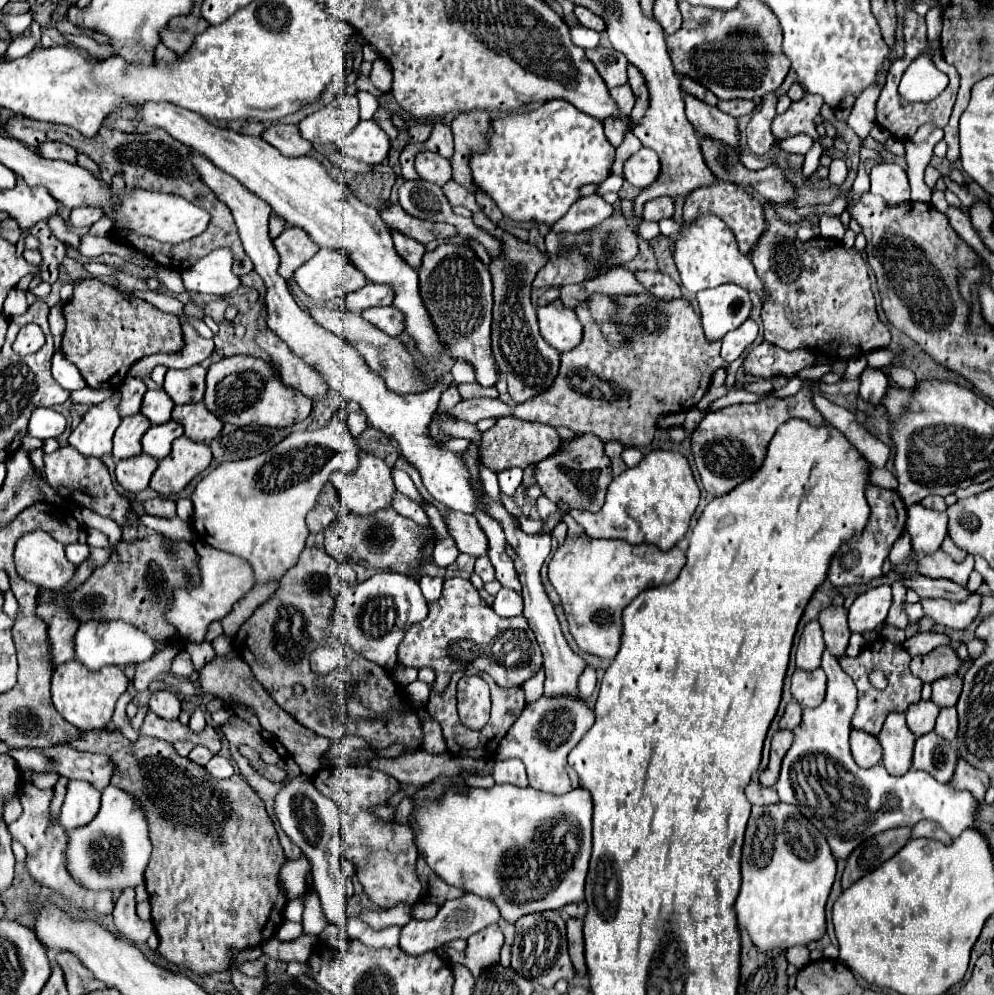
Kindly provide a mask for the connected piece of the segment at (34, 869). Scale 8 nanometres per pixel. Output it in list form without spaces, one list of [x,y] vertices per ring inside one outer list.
[[[30,783],[22,785],[22,789],[20,789],[20,803],[24,807],[24,813],[20,815],[20,819],[16,819],[14,823],[8,825],[10,835],[16,841],[20,841],[26,847],[26,851],[28,851],[26,867],[28,867],[30,875],[38,883],[58,891],[64,897],[64,901],[72,903],[76,909],[92,911],[92,913],[98,913],[98,915],[110,915],[112,909],[114,909],[114,901],[112,901],[112,893],[110,891],[104,891],[104,893],[88,891],[88,889],[76,885],[70,879],[68,871],[66,871],[66,857],[64,857],[66,831],[58,823],[54,827],[50,825],[50,819],[48,819],[50,817],[50,809],[48,809],[50,807],[50,799],[52,799],[52,791],[42,791],[42,789],[34,787],[34,785],[30,785]]]

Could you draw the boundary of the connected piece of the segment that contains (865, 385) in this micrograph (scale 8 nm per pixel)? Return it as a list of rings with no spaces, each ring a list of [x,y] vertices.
[[[864,369],[860,375],[860,397],[870,403],[878,403],[888,391],[888,377],[880,369]]]

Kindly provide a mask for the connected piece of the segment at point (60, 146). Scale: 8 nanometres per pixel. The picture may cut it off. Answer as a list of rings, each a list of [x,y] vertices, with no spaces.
[[[60,141],[42,143],[38,153],[46,159],[62,159],[62,161],[68,161],[68,163],[76,163],[76,155],[78,155],[74,147],[70,147],[66,143],[60,143]]]

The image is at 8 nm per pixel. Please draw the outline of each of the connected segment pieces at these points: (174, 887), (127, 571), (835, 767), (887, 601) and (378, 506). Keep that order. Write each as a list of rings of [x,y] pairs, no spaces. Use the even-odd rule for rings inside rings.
[[[116,729],[80,731],[68,745],[78,751],[108,755],[116,767],[112,785],[136,795],[136,801],[146,813],[154,851],[144,881],[150,895],[154,931],[160,941],[156,951],[164,959],[198,975],[230,971],[234,951],[258,947],[276,935],[274,931],[286,921],[284,909],[288,897],[280,887],[280,867],[286,855],[278,843],[274,823],[264,803],[260,803],[260,795],[248,787],[248,781],[240,773],[228,779],[214,779],[204,767],[178,755],[170,743],[146,735],[130,743]]]
[[[150,535],[136,543],[120,543],[112,551],[110,561],[98,567],[86,583],[76,587],[76,593],[68,593],[66,599],[72,603],[72,615],[76,615],[80,623],[88,619],[122,619],[152,635],[156,643],[164,643],[160,651],[170,645],[180,647],[182,637],[170,623],[164,623],[164,611],[168,611],[168,603],[172,603],[172,591],[188,583],[184,575],[188,571],[196,575],[196,549],[192,543],[178,541],[168,549],[162,535]]]
[[[824,651],[822,655],[822,669],[828,675],[826,697],[822,705],[818,705],[816,709],[804,709],[802,723],[794,729],[794,743],[782,761],[782,771],[776,781],[776,791],[780,795],[780,801],[804,809],[804,817],[812,825],[816,825],[816,829],[828,839],[834,859],[836,861],[848,859],[848,855],[864,839],[880,831],[888,831],[892,827],[910,827],[912,823],[918,823],[922,819],[936,821],[952,837],[958,837],[966,827],[974,827],[972,813],[976,809],[976,801],[970,791],[942,785],[936,779],[932,779],[932,775],[918,769],[910,769],[908,773],[896,777],[890,775],[882,763],[878,763],[872,769],[862,769],[856,765],[848,745],[848,731],[852,731],[850,721],[856,711],[856,685],[852,683],[852,679],[848,679],[848,675],[844,675],[842,667],[838,665],[838,659],[830,651]]]
[[[878,585],[874,589],[858,595],[848,611],[850,631],[866,633],[876,629],[884,619],[892,605],[892,589],[890,585]]]
[[[360,453],[360,467],[354,473],[334,473],[330,483],[338,489],[342,503],[354,515],[372,515],[376,511],[392,507],[392,495],[396,493],[396,485],[392,479],[392,469],[386,465],[384,459],[374,457],[372,453]]]

